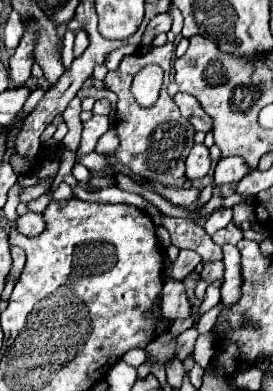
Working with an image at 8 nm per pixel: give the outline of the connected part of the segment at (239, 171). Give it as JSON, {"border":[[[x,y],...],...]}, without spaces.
{"border":[[[227,157],[227,159],[219,159],[217,167],[215,167],[215,183],[223,185],[223,183],[237,183],[241,181],[247,173],[251,173],[251,167],[247,167],[247,163],[239,157]]]}

